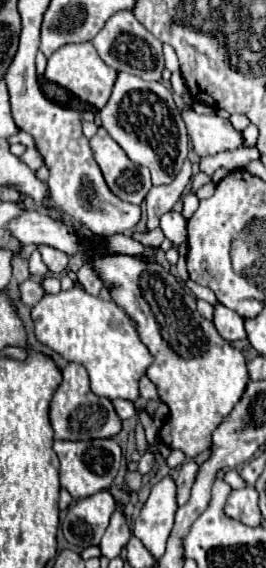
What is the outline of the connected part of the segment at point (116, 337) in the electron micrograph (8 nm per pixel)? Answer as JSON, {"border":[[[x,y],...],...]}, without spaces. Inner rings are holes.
{"border":[[[71,288],[59,294],[45,294],[33,308],[31,318],[35,326],[35,338],[55,350],[69,362],[77,362],[85,366],[91,392],[97,396],[139,398],[139,378],[145,374],[149,364],[153,362],[149,350],[137,338],[137,332],[121,306],[103,296],[91,296],[81,288]]]}

